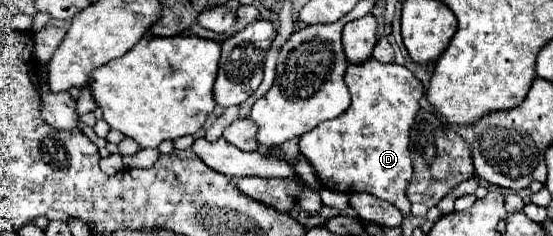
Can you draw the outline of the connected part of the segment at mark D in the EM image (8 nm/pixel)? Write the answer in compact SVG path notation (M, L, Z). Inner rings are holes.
M373 57L359 67L349 65L345 83L351 91L349 109L337 119L325 121L301 135L299 149L315 167L325 189L347 195L369 193L409 215L411 201L405 197L405 189L413 177L409 131L419 111L423 85L407 67L397 63L383 65Z

